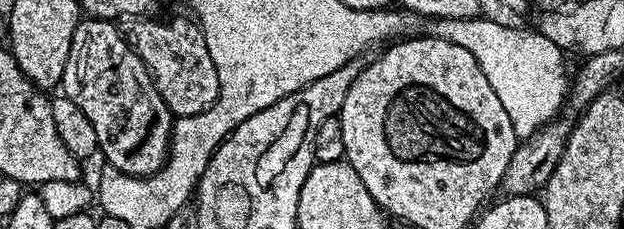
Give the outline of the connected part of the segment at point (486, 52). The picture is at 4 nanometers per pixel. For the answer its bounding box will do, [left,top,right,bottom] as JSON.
[427,17,570,138]

